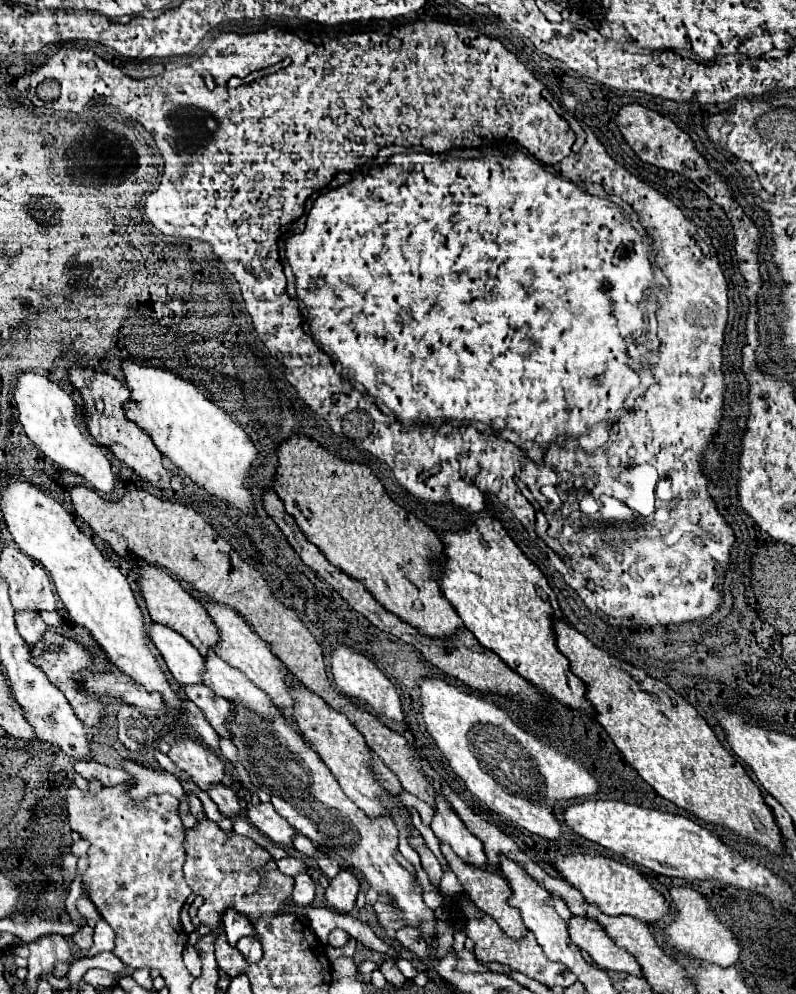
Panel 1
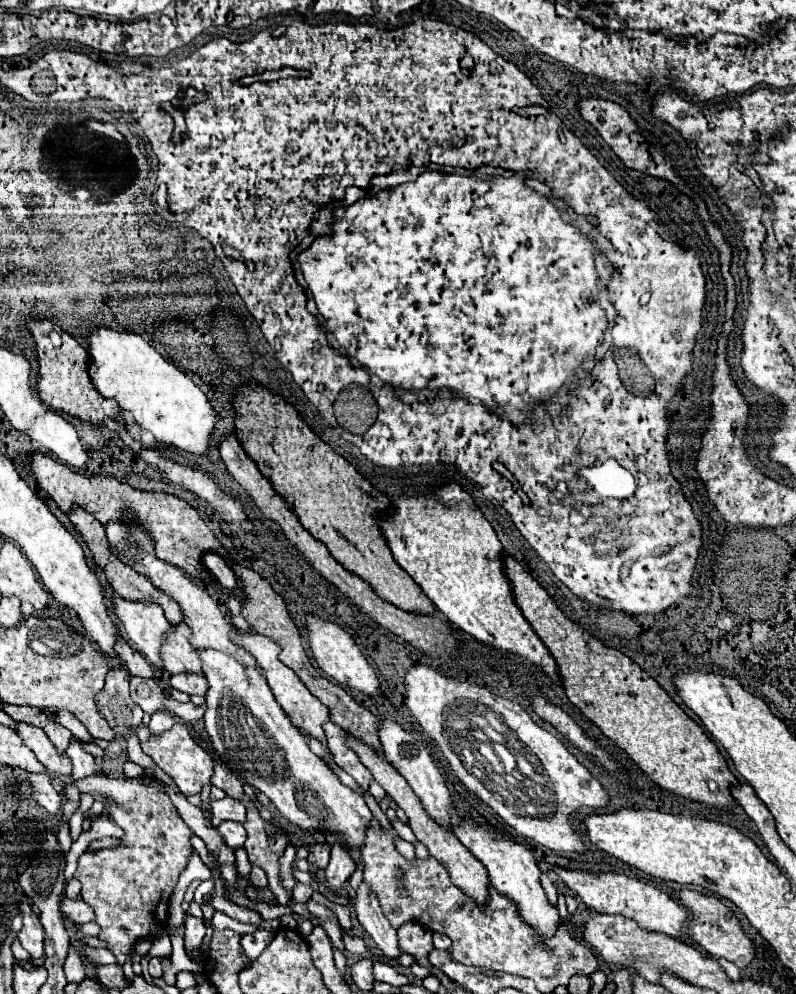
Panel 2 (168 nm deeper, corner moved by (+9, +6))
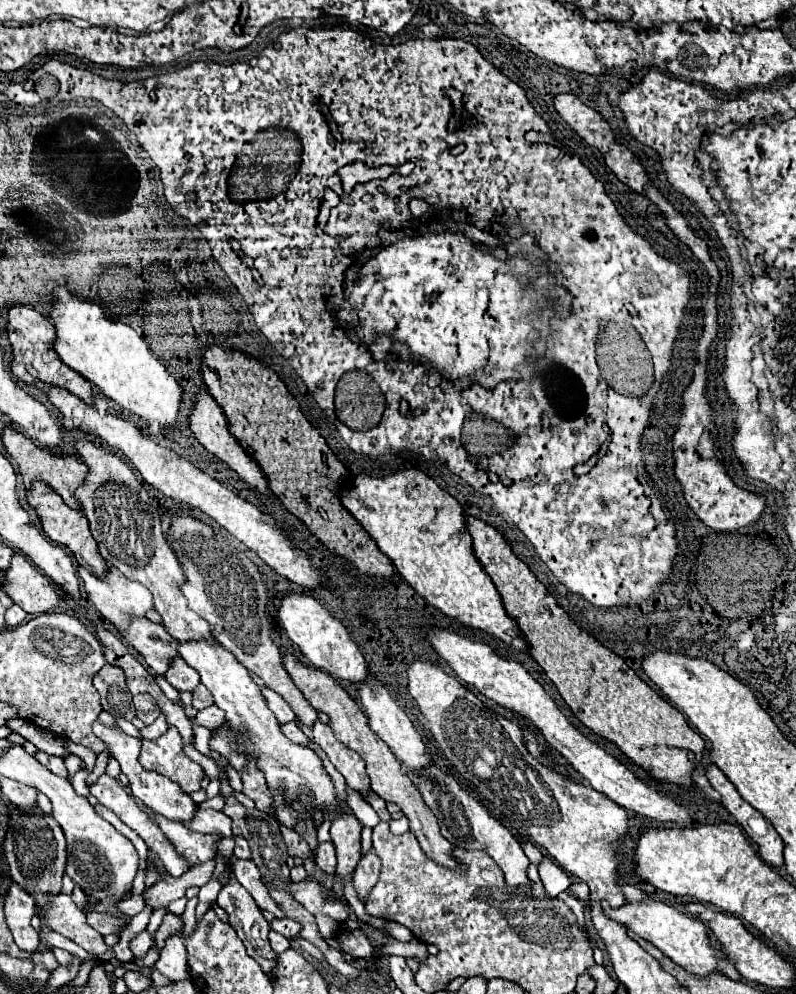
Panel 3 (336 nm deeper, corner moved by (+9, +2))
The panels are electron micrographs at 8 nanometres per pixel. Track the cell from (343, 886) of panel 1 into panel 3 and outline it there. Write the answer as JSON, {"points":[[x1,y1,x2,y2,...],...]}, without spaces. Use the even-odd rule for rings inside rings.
{"points":[[341,812,331,824,331,840,337,848,337,876,349,878,361,858,363,824,351,814]]}

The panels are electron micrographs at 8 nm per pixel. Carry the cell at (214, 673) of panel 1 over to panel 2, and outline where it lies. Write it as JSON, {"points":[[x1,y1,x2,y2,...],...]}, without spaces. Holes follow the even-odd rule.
{"points":[[185,622,177,624,173,628,173,632,167,636,167,640,161,648,161,656,163,656,167,672,171,672,171,674,181,674,181,672,203,674,199,652,197,652,197,648,191,646,189,638,191,638,191,630]]}

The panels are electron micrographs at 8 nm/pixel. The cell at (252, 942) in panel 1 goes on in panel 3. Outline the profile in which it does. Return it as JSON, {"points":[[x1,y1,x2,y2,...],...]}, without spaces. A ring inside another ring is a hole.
{"points":[[275,930,269,932,269,942,271,942,271,948,273,948,277,954,281,954,281,952,285,952,285,950,289,948,289,940,287,940,285,936,281,936,281,934,277,934]]}

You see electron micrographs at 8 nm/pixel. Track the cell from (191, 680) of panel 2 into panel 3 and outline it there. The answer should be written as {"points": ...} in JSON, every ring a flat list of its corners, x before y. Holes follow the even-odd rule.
{"points":[[181,658,171,660,169,670,165,672,165,678,179,692,185,692,185,690,193,692,199,684,199,674,191,666,187,666,187,662]]}

